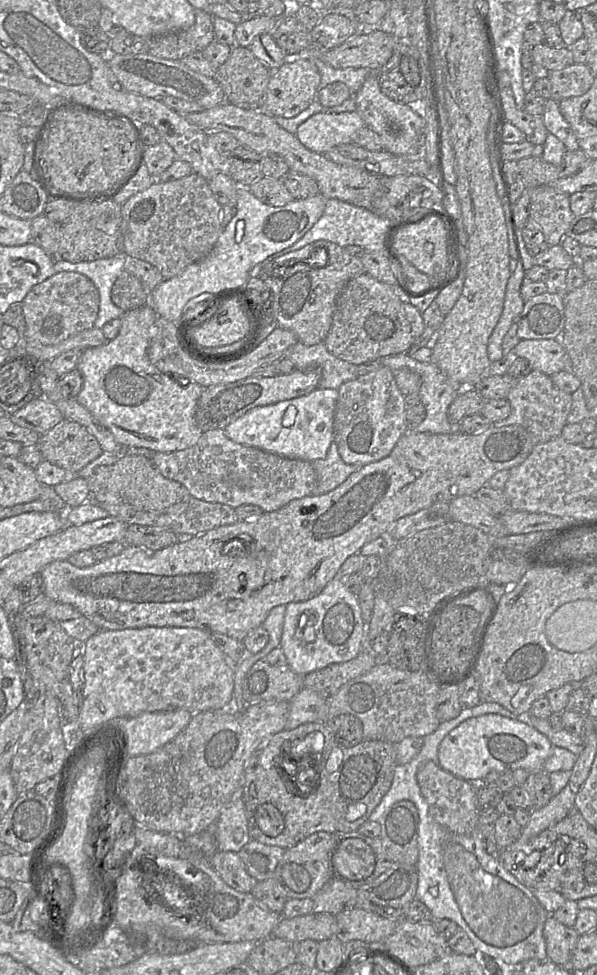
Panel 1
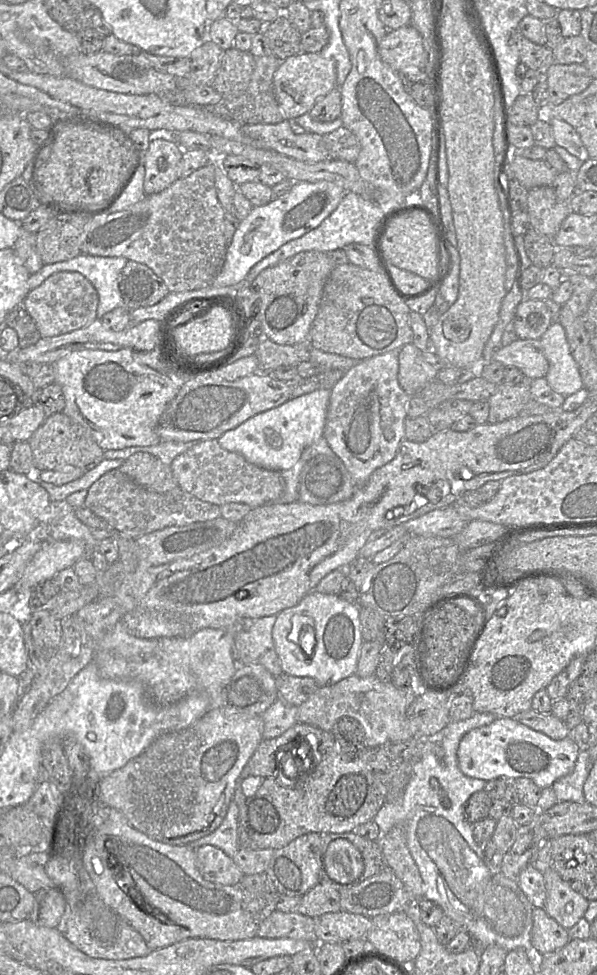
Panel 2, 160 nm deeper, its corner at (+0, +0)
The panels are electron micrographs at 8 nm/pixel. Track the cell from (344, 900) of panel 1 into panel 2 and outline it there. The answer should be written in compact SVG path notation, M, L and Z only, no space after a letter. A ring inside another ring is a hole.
M323 879L300 898L298 906L298 913L311 918L340 910L340 891Z

